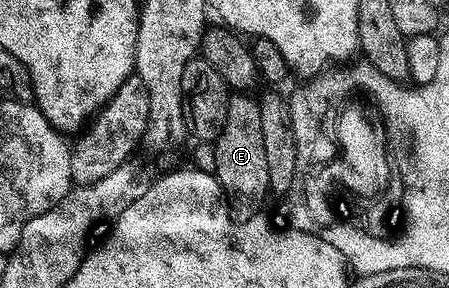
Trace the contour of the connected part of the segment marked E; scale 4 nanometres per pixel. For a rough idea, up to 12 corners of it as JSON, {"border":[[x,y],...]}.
{"border":[[230,95],[212,173],[242,198],[269,187],[258,98]]}

